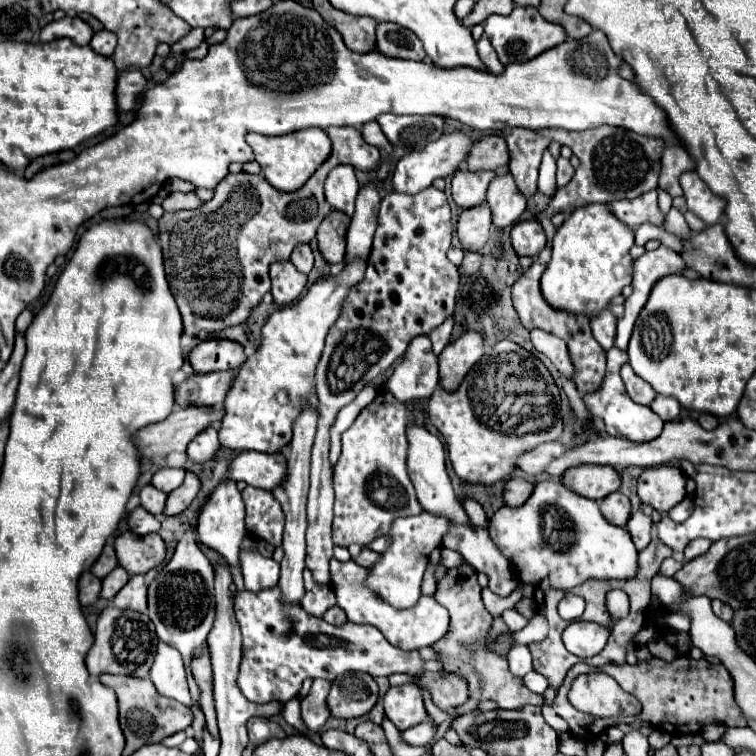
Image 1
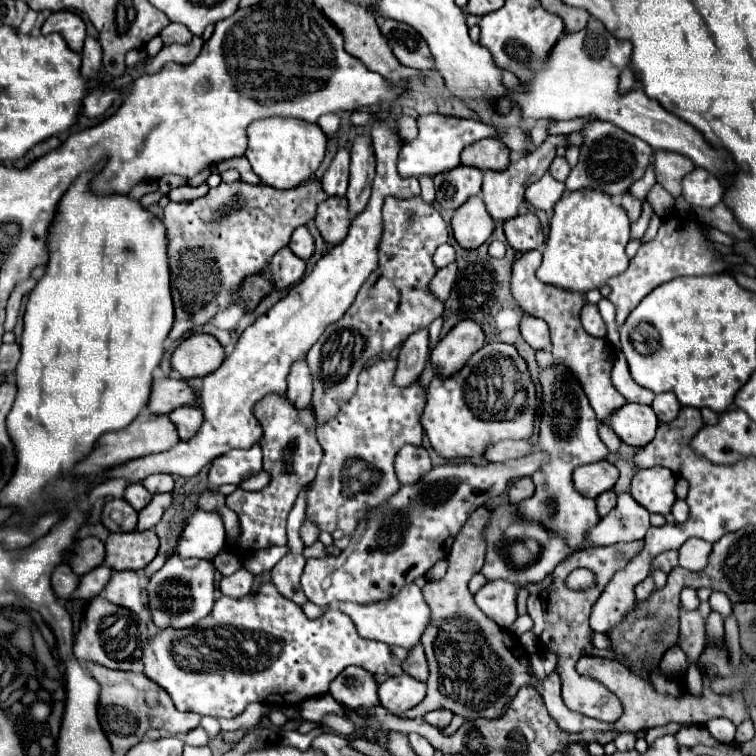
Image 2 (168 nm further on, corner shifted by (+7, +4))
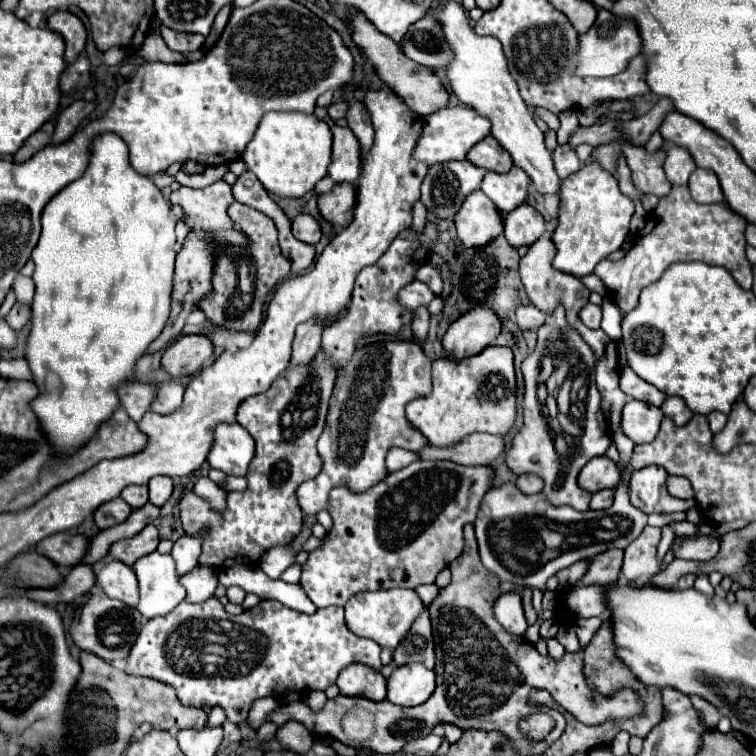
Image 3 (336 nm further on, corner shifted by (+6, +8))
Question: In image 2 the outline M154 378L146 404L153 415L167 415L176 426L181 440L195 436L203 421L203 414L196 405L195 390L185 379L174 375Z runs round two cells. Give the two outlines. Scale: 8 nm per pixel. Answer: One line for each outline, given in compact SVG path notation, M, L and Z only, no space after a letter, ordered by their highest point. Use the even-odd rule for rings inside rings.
M174 375L154 378L152 390L146 404L147 411L153 415L167 415L173 409L196 403L195 390L185 379Z
M196 403L178 407L167 414L170 421L176 426L181 440L187 440L195 436L203 421L202 411Z

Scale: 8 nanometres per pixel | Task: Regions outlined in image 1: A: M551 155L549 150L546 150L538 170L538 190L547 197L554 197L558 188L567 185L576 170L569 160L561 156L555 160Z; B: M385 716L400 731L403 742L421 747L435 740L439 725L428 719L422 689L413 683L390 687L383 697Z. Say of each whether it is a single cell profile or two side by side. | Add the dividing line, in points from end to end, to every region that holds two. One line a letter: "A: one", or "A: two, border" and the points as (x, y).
A: two, border (556, 160), (555, 179), (558, 187)
B: two, border (428, 719), (414, 725), (400, 732)

